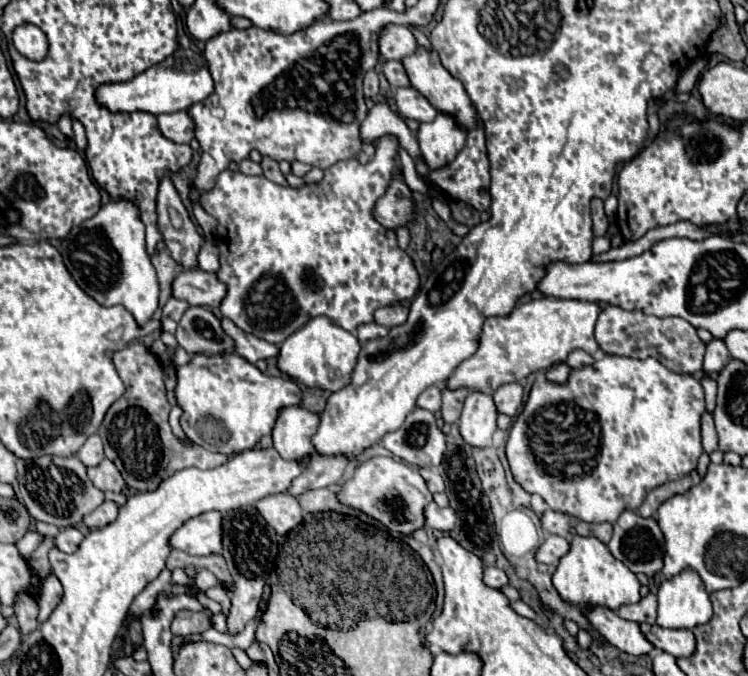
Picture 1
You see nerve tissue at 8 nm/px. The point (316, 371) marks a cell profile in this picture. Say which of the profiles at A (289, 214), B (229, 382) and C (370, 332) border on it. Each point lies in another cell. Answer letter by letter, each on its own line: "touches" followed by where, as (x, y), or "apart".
A: touches (315, 317)
B: touches (292, 379)
C: touches (358, 339)

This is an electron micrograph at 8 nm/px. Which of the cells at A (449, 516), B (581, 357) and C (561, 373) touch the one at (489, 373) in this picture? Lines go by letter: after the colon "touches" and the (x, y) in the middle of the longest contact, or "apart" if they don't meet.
A: apart
B: touches (579, 349)
C: touches (553, 365)

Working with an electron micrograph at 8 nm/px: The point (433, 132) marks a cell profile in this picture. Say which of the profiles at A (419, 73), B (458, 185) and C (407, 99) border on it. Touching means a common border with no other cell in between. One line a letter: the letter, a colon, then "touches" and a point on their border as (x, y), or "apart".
A: touches (453, 119)
B: touches (455, 157)
C: touches (430, 121)

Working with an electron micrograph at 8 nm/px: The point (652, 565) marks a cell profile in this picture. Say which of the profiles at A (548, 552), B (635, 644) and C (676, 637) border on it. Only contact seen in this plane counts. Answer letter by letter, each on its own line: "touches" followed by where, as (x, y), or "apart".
A: apart
B: apart
C: apart

